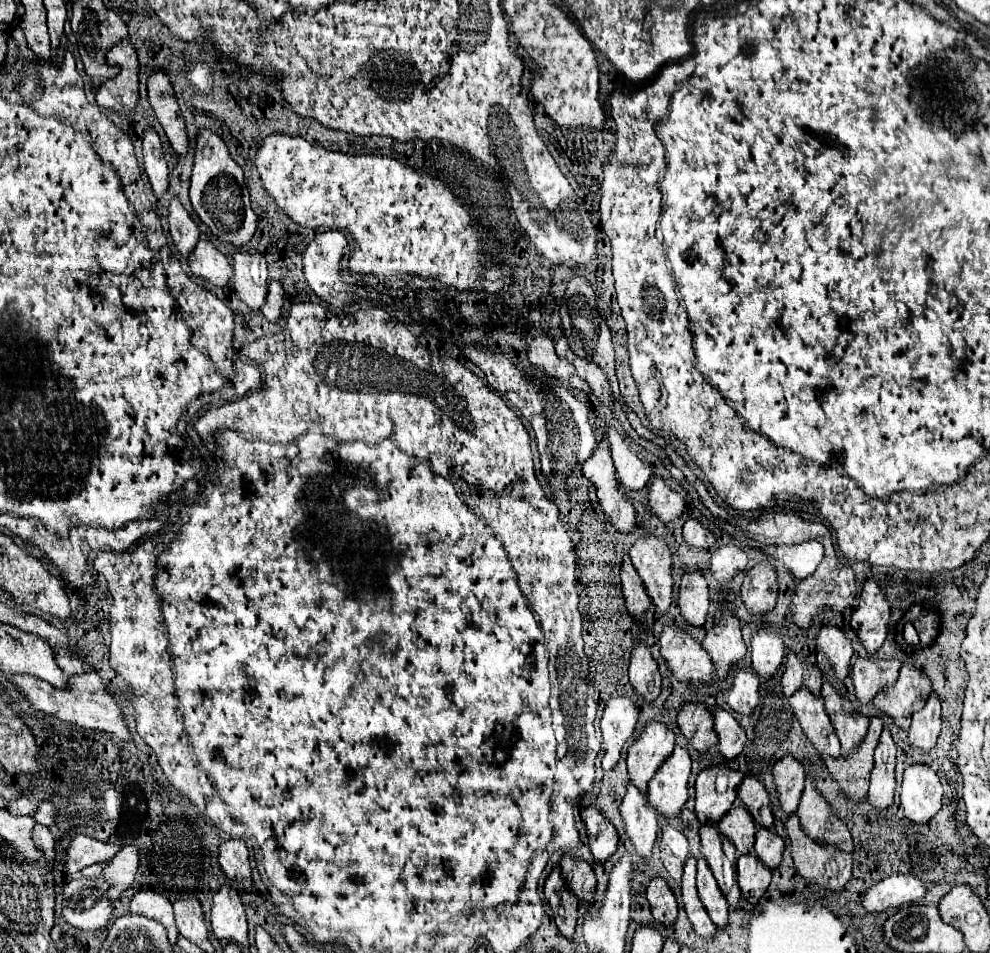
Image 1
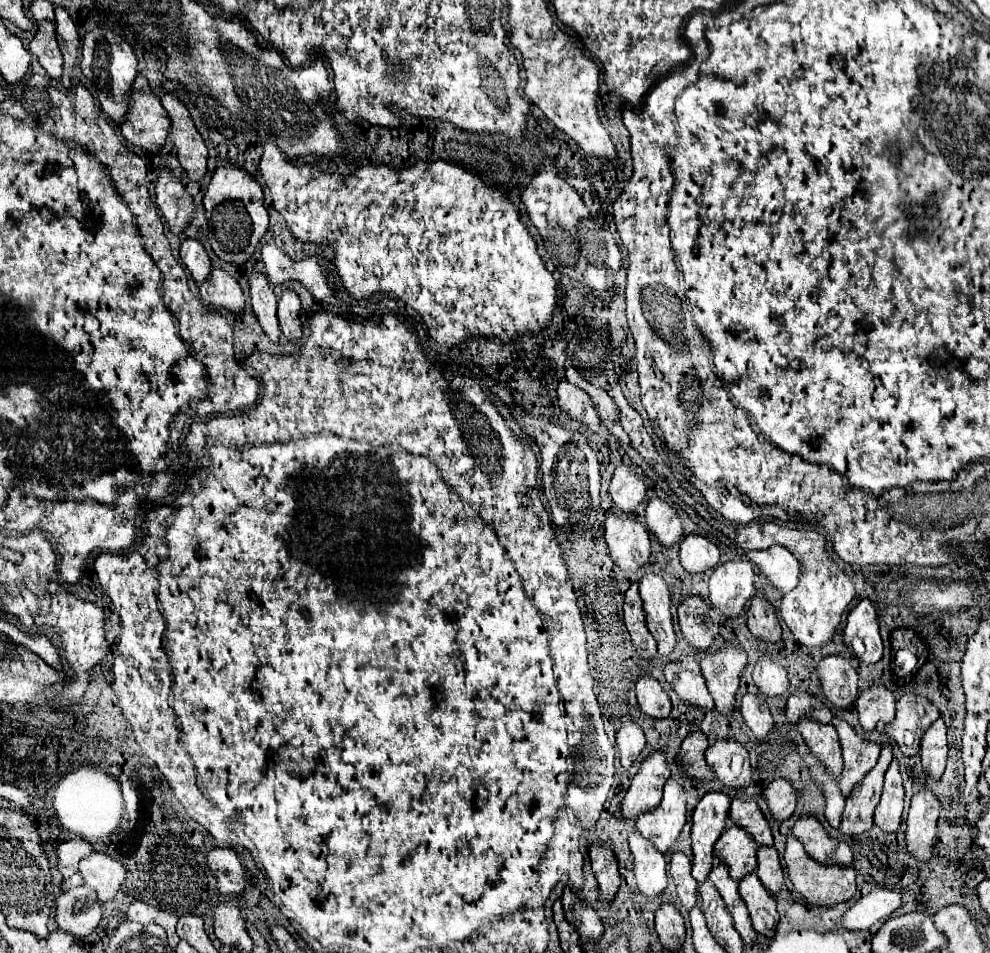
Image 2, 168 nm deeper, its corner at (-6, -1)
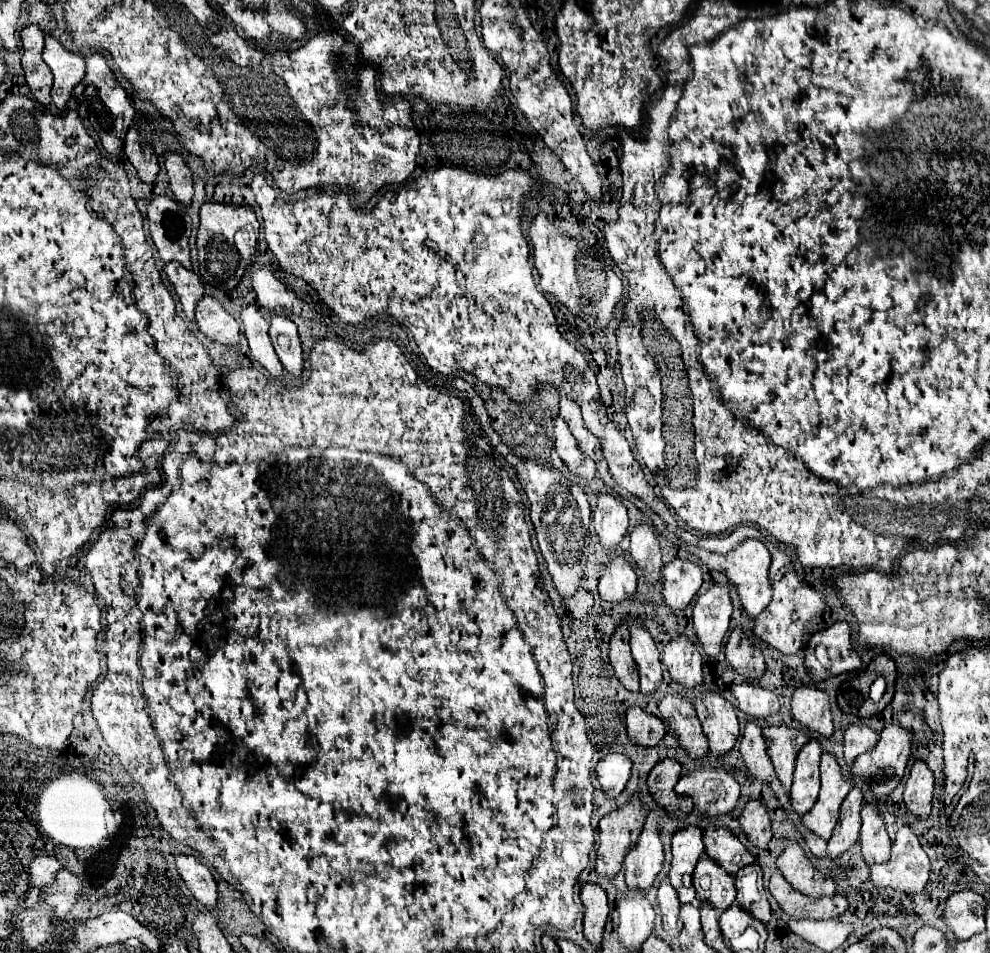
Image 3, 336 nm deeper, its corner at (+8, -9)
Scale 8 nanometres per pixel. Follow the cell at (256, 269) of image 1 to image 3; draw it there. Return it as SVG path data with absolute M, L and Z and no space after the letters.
M246 306L242 310L242 326L250 344L252 356L270 372L270 376L280 378L284 374L284 366L278 360L270 336L268 336L268 320L260 314L256 306Z

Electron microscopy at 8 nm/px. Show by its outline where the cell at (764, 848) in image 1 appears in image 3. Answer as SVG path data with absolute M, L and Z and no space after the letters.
M762 890L762 900L756 902L756 904L752 904L752 906L748 908L748 912L750 912L756 920L760 920L762 924L768 924L768 920L770 920L770 904L768 904L768 900L766 900L766 892L764 892L764 890Z

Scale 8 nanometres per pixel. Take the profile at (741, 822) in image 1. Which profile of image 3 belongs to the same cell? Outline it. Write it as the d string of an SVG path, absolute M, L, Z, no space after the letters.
M702 856L692 874L692 886L696 890L696 900L700 904L708 902L716 910L726 910L736 902L734 876L722 870L708 856Z

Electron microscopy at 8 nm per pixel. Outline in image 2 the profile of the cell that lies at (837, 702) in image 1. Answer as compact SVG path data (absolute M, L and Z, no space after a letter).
M838 716L832 718L832 726L836 728L842 744L844 756L844 770L840 776L840 790L844 796L874 768L880 756L880 744L862 738L848 722L840 720Z

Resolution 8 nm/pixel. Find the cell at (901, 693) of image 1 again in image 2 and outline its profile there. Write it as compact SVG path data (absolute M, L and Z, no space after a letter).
M906 692L896 702L896 718L892 724L880 724L878 728L888 734L904 756L918 754L920 738L924 730L940 718L938 708L916 692Z

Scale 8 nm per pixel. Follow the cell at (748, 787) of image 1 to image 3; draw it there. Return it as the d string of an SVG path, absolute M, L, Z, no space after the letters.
M710 828L704 832L704 846L710 860L718 862L726 872L736 874L742 866L754 862L754 856L742 846L742 842L726 828Z

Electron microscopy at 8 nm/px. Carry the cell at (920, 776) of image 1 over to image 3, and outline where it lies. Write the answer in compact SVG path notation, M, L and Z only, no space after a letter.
M902 826L892 844L892 858L886 864L870 868L872 884L878 888L894 888L904 894L924 890L930 876L930 860L922 850L910 826Z

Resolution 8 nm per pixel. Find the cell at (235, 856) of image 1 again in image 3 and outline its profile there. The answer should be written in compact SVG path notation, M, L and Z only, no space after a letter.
M184 854L176 858L176 868L178 868L186 888L192 892L192 896L200 904L212 908L216 904L218 894L216 894L216 882L214 882L210 870L198 858L184 856Z

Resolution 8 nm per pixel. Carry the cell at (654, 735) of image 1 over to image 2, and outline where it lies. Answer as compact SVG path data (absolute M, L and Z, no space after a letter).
M654 750L644 758L638 774L632 778L630 790L622 800L622 816L634 818L642 812L654 810L662 800L662 788L670 778L670 768L664 750Z

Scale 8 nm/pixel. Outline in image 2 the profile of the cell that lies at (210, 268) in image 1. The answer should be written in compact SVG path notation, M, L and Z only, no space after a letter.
M212 268L212 274L198 284L200 296L208 306L240 312L244 308L244 294L234 276L222 268Z

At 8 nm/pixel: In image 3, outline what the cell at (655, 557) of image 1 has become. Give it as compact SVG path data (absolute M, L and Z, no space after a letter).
M638 622L630 624L630 646L632 646L632 658L640 674L640 692L644 696L654 694L662 682L660 654L652 636Z

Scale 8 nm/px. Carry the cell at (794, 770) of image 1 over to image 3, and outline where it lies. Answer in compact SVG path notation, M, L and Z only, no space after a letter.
M750 800L746 804L746 808L742 810L740 818L740 828L744 830L746 838L758 848L758 850L766 850L770 838L772 838L772 830L770 830L770 816L766 812L766 806L760 800Z

